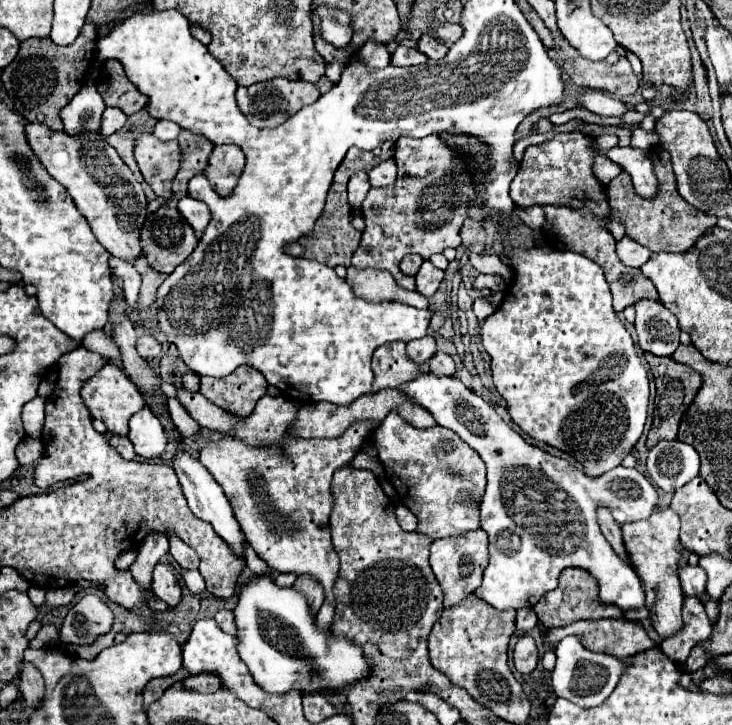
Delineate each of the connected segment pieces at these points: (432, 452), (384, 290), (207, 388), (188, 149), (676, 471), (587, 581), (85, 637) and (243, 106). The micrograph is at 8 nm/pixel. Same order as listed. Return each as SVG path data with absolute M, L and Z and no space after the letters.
M390 412L374 432L374 442L378 448L378 458L384 464L386 480L396 488L402 504L408 506L408 510L412 510L412 514L418 518L418 532L424 532L432 540L438 540L480 528L480 500L486 488L486 466L482 458L458 438L456 432L440 426L420 430L400 420L396 412Z
M350 266L346 274L346 282L350 284L356 296L362 296L372 302L400 300L420 310L428 308L428 300L420 292L410 292L410 290L400 288L394 282L392 274L386 270L356 270L354 266Z
M238 366L224 378L202 376L202 394L222 410L242 416L254 410L256 402L266 394L266 388L266 378L252 366Z
M182 130L180 136L178 136L178 142L180 142L180 148L182 148L182 162L180 162L178 174L172 182L174 198L186 196L184 186L188 184L188 180L192 176L196 176L204 170L210 154L214 150L214 144L210 140L206 140L202 134L194 134L190 130Z
M662 440L648 452L646 468L650 478L664 492L676 492L698 476L698 452L680 440Z
M564 568L556 590L544 594L534 606L534 612L544 628L568 626L572 622L592 620L592 618L618 618L618 620L624 618L616 606L604 606L598 602L598 582L582 568Z
M86 594L78 604L74 604L68 618L64 618L60 640L64 644L90 644L96 636L110 632L110 628L110 608L96 594Z
M274 78L274 80L268 80L268 82L254 84L250 88L238 86L238 90L236 90L238 108L248 118L248 122L252 126L258 126L258 128L280 126L292 114L296 114L302 106L312 104L318 98L320 98L320 90L318 90L316 84L310 84L310 82L304 82L304 80L288 80L288 78Z

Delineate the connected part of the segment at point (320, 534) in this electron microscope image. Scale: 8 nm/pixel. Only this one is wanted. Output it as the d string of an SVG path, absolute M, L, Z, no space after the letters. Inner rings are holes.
M358 422L346 430L344 436L332 438L332 440L316 440L316 438L300 438L292 432L292 426L286 430L282 444L272 446L250 446L244 440L238 440L232 434L218 434L214 432L208 436L200 448L200 462L206 466L206 470L214 476L214 480L222 486L234 516L246 536L246 540L252 544L256 554L274 570L280 574L292 572L296 576L308 574L314 580L318 580L324 588L324 598L336 606L336 598L332 594L332 586L338 578L338 554L330 542L330 512L332 512L332 474L354 458L360 444L368 434L372 434L372 422Z

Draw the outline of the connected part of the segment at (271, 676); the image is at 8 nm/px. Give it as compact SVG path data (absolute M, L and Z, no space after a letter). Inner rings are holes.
M260 576L242 588L234 616L240 658L266 692L282 694L294 688L308 694L322 686L336 690L368 676L368 662L362 650L344 638L316 630L314 614L310 614L304 596L294 588L278 588L268 576Z

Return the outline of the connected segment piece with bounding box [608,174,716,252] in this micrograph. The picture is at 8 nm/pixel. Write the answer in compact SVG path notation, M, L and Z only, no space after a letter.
M622 174L616 176L608 184L608 198L610 206L616 212L616 218L626 224L626 234L632 236L636 242L646 246L652 252L684 252L690 250L696 240L706 232L716 226L716 218L704 212L698 212L692 206L686 206L678 198L678 192L660 192L652 200L642 200L634 190L624 190L622 192Z

